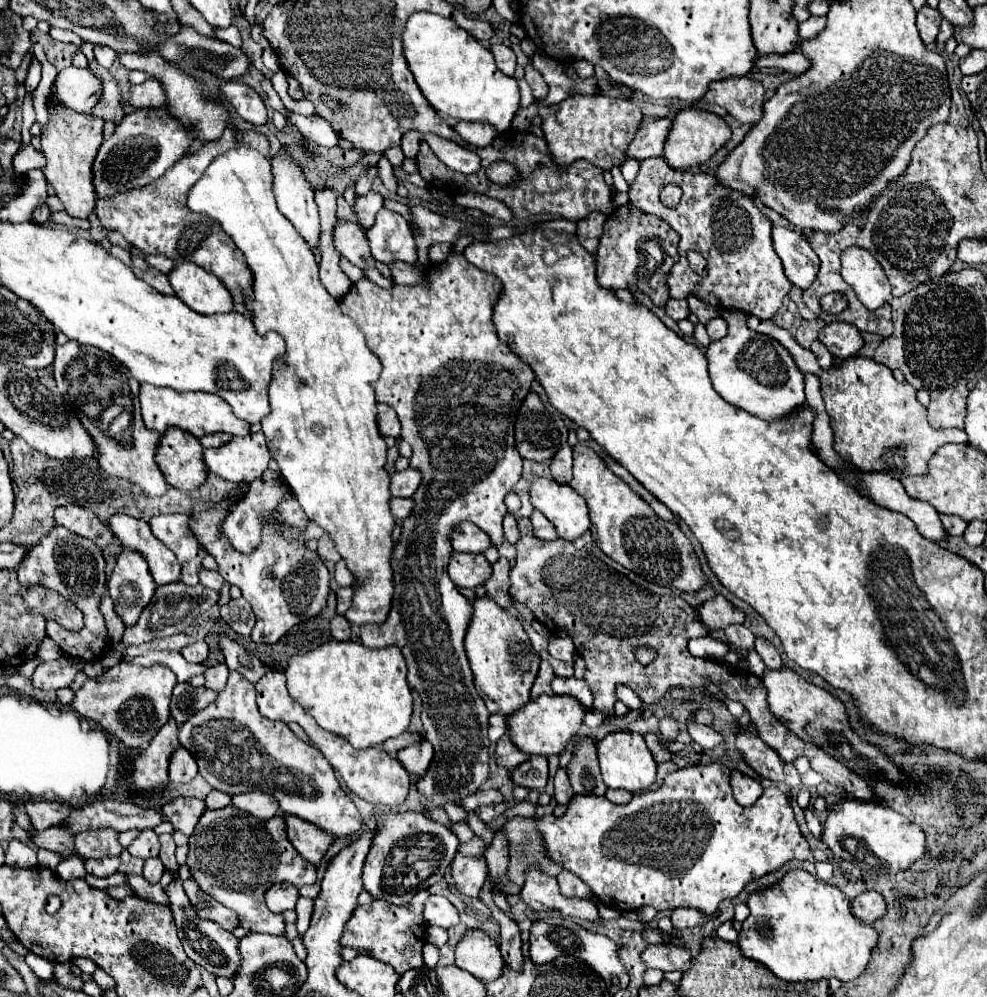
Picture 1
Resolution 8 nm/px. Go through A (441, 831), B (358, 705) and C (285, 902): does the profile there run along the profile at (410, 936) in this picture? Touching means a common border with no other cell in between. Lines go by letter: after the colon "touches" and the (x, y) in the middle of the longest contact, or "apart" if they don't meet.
A: touches (398, 904)
B: apart
C: apart

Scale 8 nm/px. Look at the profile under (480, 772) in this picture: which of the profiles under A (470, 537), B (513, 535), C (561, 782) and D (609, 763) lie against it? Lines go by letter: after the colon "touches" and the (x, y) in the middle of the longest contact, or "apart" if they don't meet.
A: touches (473, 524)
B: touches (502, 526)
C: apart
D: apart

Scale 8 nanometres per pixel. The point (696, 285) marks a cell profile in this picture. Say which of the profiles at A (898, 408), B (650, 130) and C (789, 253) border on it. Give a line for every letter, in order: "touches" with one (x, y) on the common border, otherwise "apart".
A: touches (758, 317)
B: touches (651, 156)
C: touches (779, 258)

